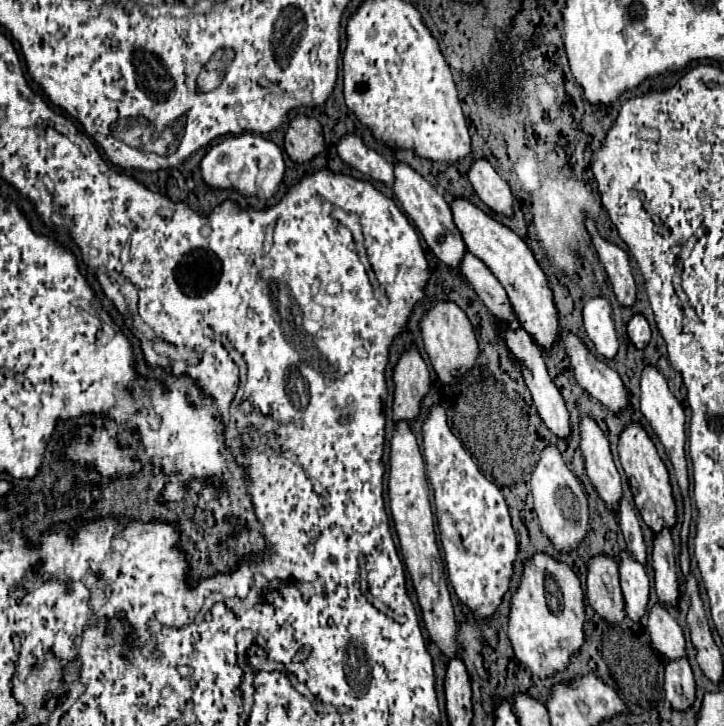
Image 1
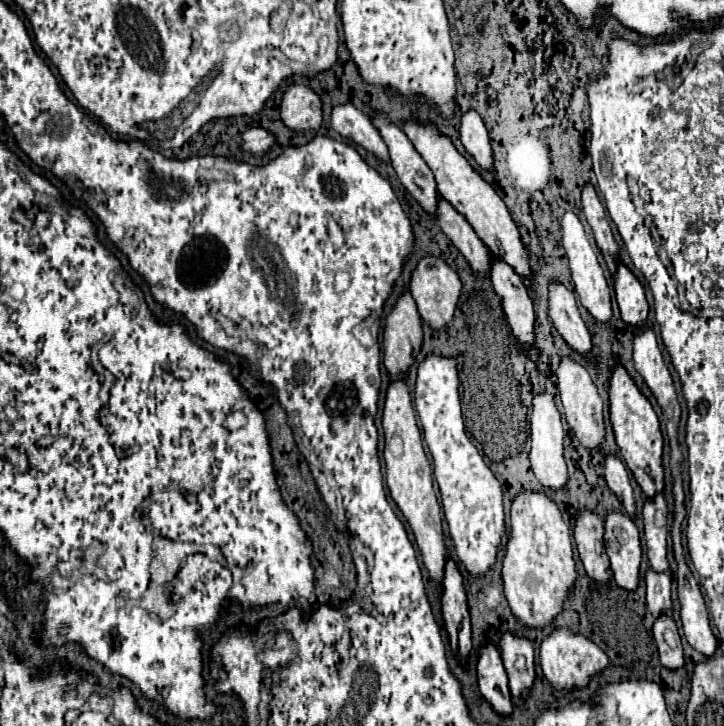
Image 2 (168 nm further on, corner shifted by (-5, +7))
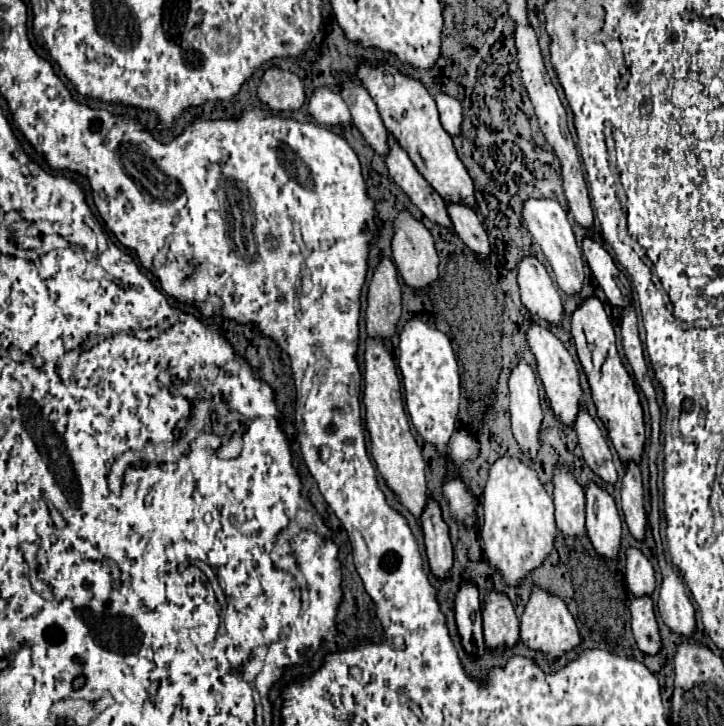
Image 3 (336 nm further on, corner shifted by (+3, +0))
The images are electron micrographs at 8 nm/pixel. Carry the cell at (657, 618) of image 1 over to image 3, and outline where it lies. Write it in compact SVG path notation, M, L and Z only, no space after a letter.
M626 548L626 584L634 596L654 592L654 568L640 548Z

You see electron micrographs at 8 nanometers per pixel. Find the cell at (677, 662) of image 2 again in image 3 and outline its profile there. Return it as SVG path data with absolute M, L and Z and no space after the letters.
M640 596L630 602L632 632L638 648L646 654L656 654L660 650L660 634L654 616L654 604L650 596Z

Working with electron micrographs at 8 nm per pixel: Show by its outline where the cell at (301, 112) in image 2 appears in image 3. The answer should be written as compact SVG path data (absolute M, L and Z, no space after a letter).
M268 68L258 84L258 98L274 112L294 110L304 104L304 86L294 72Z

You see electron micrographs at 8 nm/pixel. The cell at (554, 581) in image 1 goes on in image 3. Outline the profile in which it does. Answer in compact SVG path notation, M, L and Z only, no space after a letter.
M500 456L490 468L484 484L484 522L480 536L490 564L516 586L532 568L538 568L554 548L556 520L554 504L546 494L536 470L518 456Z

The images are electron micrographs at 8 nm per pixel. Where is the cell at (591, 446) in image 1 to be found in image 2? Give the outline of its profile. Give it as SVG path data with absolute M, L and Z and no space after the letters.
M570 357L560 361L560 367L556 371L558 375L558 387L560 387L560 399L564 405L564 415L568 425L572 427L576 439L580 441L582 447L586 449L600 449L600 445L604 445L604 435L606 435L606 427L604 427L604 415L602 415L602 399L586 371L586 367L580 361L574 361Z

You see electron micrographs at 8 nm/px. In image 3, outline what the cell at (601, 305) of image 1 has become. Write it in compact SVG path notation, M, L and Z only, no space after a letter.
M528 198L528 200L524 200L522 218L524 218L526 228L532 234L534 242L542 248L546 260L552 264L558 286L568 294L580 292L582 282L586 278L584 264L582 264L582 252L580 252L580 248L576 244L572 226L568 222L568 216L562 210L562 206L558 204L558 200L552 200L552 198Z

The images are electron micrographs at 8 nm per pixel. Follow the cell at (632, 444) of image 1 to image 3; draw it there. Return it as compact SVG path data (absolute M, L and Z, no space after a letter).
M596 296L586 298L582 306L574 310L570 326L572 326L570 330L576 344L578 360L588 376L598 416L604 422L616 452L620 454L622 462L628 462L628 460L640 462L640 456L644 450L644 412L642 412L642 404L640 404L634 380L626 372L618 356L614 328L604 310L604 304Z

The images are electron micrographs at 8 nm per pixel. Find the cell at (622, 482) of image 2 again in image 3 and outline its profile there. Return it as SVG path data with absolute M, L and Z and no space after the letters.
M580 404L580 414L576 414L574 430L578 434L578 444L582 448L586 464L604 480L604 482L616 482L618 474L612 462L612 454L608 448L606 438L602 436L598 424L594 418L588 414L586 406Z

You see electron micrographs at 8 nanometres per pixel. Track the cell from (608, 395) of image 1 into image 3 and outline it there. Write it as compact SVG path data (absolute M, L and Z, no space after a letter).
M524 256L516 264L516 270L520 298L528 312L550 324L560 324L562 320L560 294L552 284L544 264L534 256Z

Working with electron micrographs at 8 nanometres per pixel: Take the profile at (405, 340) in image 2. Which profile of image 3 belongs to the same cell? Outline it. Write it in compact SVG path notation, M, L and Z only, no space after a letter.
M382 256L372 274L366 296L366 328L370 336L386 340L396 332L396 322L402 314L400 300L396 268L390 258Z

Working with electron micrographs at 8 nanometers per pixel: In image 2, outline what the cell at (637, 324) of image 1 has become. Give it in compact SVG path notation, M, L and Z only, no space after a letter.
M620 265L618 273L614 275L614 291L622 319L628 325L642 327L648 321L648 301L644 297L640 281L624 265Z

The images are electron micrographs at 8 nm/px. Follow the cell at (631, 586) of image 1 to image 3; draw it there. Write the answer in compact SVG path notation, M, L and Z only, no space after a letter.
M596 482L586 486L586 532L598 554L616 558L620 550L622 520L618 516L614 498Z

